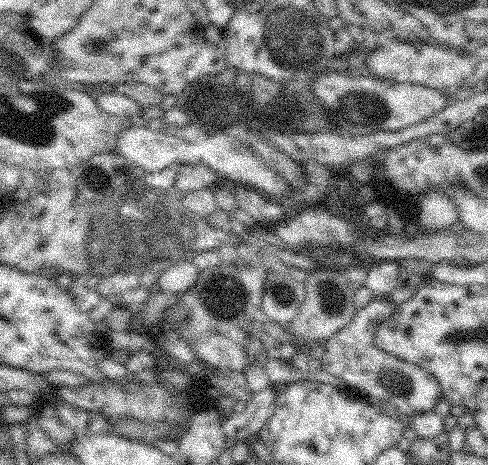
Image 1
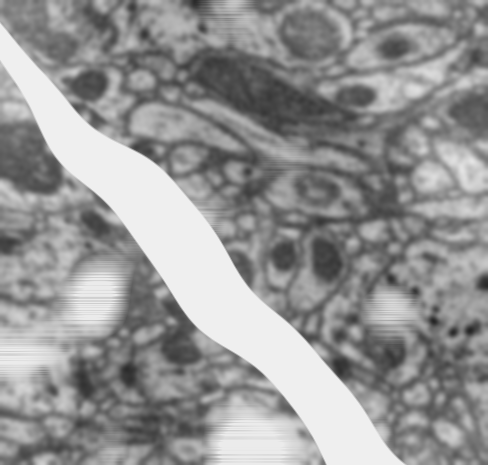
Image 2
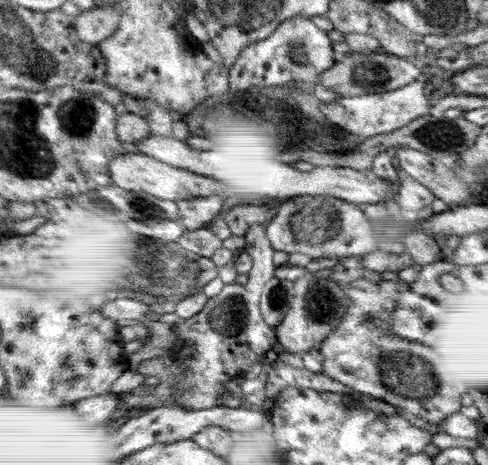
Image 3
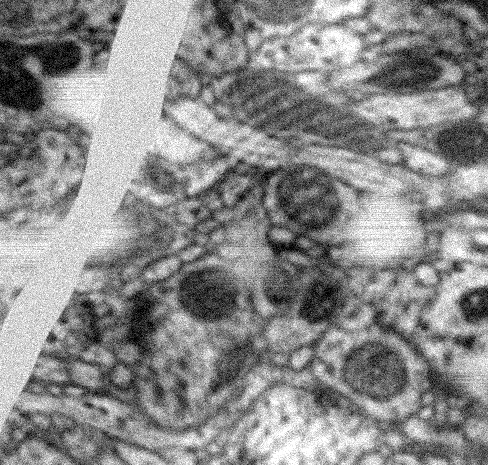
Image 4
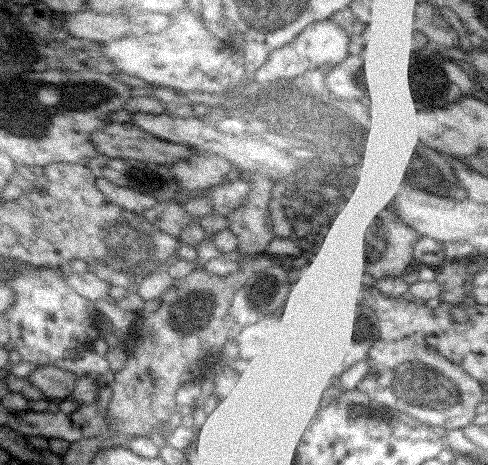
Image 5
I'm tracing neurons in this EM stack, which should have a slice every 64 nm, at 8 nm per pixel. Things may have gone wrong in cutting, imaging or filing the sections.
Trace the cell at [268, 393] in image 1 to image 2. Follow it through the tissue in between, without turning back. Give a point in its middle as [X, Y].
[117, 459]

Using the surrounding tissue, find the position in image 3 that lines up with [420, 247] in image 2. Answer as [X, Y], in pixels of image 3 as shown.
[434, 273]

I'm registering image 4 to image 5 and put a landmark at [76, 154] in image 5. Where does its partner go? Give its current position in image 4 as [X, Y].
[64, 121]

